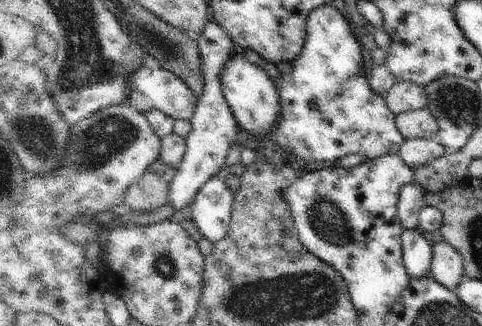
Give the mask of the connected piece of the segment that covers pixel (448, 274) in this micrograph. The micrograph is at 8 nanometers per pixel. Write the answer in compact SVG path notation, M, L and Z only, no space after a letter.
M449 243L433 244L433 258L429 275L438 283L450 290L456 289L462 283L464 275L464 261L462 255Z

